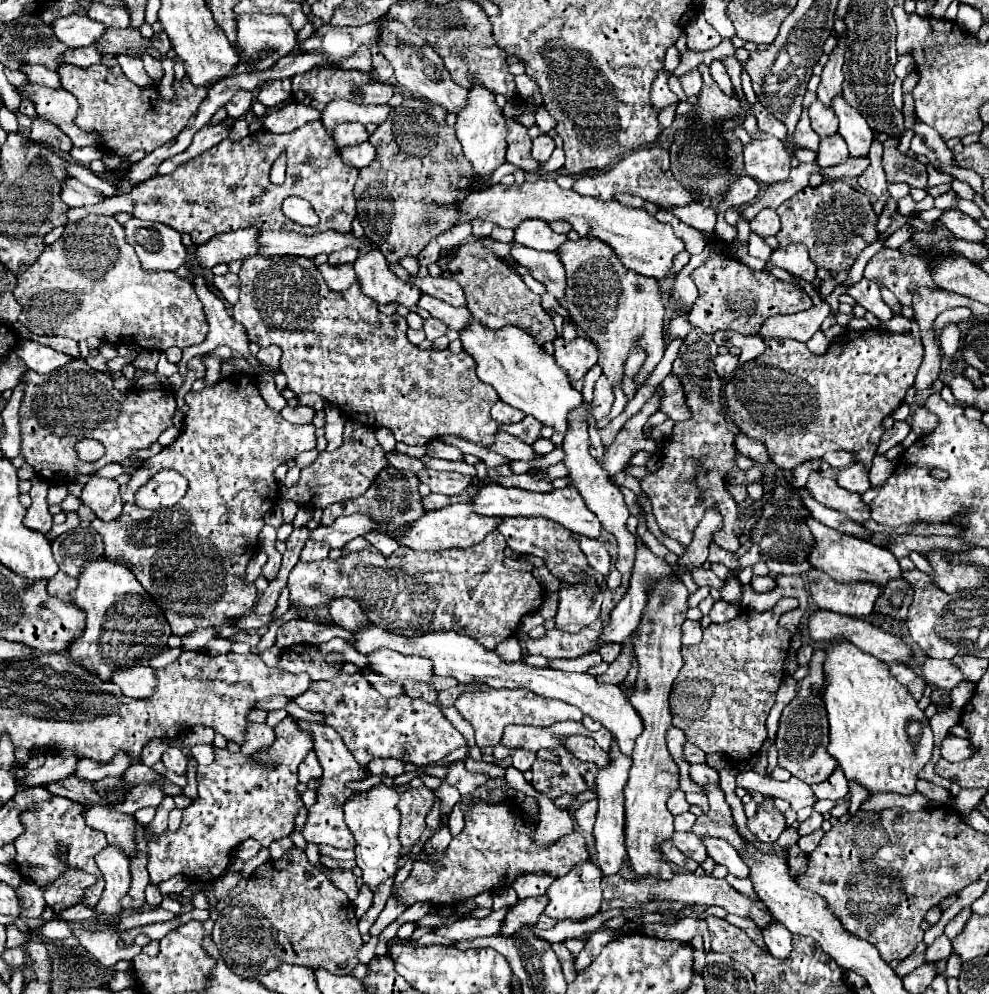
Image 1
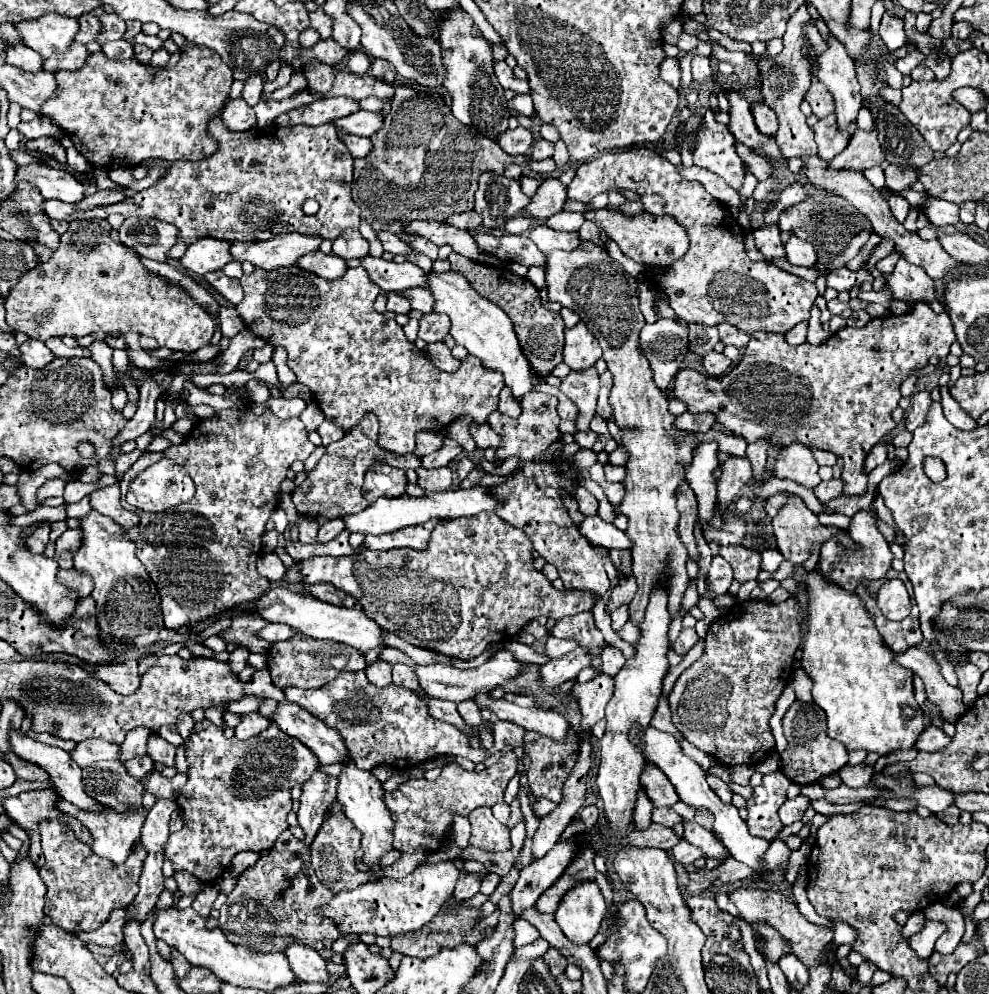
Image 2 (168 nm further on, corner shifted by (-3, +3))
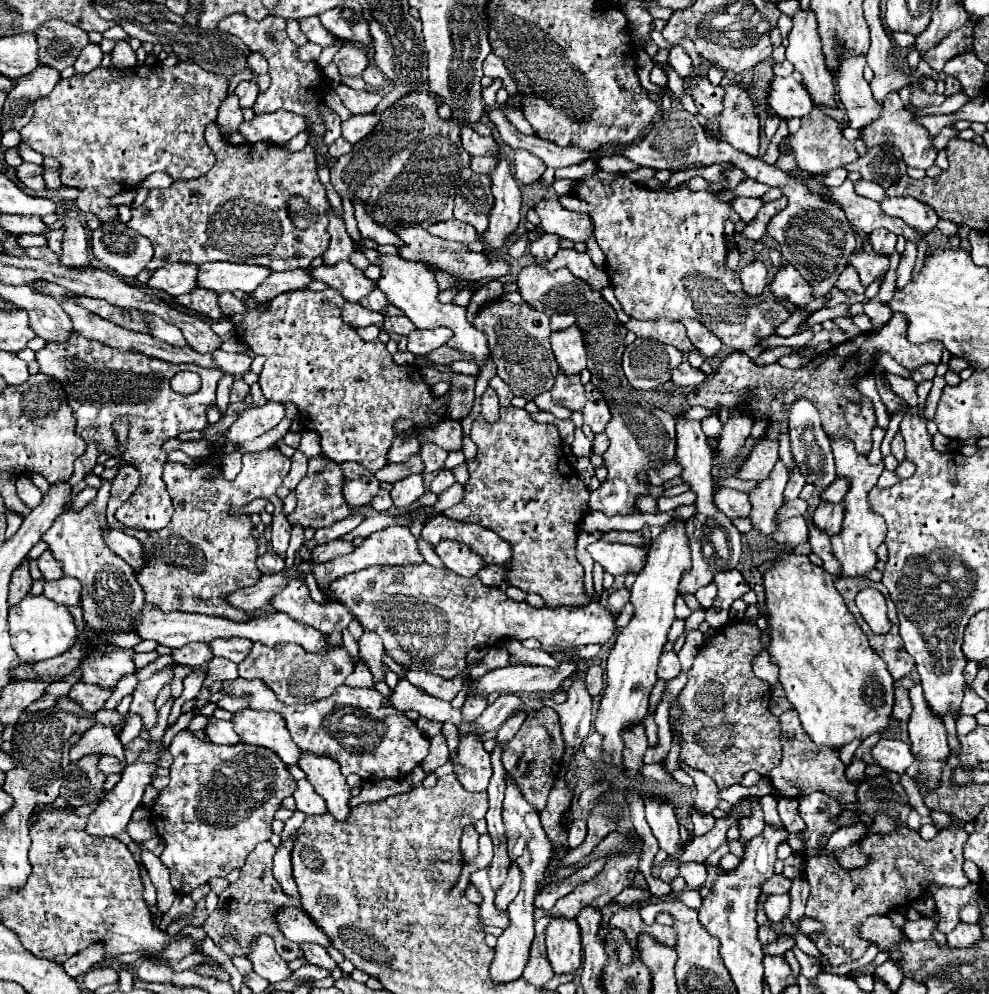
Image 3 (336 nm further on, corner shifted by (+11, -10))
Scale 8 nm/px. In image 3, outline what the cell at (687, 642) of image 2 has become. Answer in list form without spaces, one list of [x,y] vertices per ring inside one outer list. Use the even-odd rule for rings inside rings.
[[[664,652],[660,656],[660,666],[658,666],[658,678],[660,680],[672,680],[680,674],[680,662],[676,652]]]

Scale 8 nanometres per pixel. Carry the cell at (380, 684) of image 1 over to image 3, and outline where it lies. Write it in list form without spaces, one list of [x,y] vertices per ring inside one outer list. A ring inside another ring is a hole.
[[[356,662],[354,672],[346,678],[346,684],[352,688],[372,688],[374,680],[372,680],[372,672],[368,670],[368,666],[364,662]]]

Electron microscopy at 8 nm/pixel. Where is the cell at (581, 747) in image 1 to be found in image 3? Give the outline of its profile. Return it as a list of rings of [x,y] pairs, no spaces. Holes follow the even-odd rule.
[[[400,680],[398,686],[392,690],[390,698],[388,698],[388,706],[400,710],[400,712],[408,712],[408,710],[416,710],[418,714],[430,718],[430,720],[438,720],[438,722],[446,722],[452,720],[456,726],[462,724],[462,714],[460,708],[454,710],[450,702],[438,700],[430,694],[426,694],[422,688],[412,686],[408,680]]]

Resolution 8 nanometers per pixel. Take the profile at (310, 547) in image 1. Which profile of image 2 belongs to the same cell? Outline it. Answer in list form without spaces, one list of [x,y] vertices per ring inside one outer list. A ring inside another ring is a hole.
[[[332,519],[328,523],[324,523],[318,531],[318,543],[328,543],[334,537],[338,537],[344,531],[344,521],[342,519]]]

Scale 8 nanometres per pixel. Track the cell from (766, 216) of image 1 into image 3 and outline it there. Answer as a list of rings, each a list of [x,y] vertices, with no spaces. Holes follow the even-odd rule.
[[[752,262],[740,272],[742,286],[748,296],[760,296],[766,288],[766,266],[762,262]]]

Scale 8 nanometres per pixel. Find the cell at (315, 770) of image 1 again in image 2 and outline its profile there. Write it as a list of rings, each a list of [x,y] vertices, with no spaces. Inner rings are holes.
[[[316,769],[310,775],[310,781],[302,785],[298,821],[300,821],[300,827],[306,831],[306,839],[304,839],[306,847],[310,847],[312,839],[316,837],[324,821],[326,809],[336,799],[336,785],[338,785],[336,777],[330,777],[320,769]]]

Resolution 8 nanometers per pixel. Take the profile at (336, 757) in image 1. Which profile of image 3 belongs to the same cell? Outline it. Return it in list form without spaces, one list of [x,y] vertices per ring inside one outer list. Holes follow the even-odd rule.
[[[244,708],[232,714],[232,726],[244,744],[270,748],[286,764],[298,764],[300,748],[292,742],[292,736],[286,730],[286,722],[280,714]]]

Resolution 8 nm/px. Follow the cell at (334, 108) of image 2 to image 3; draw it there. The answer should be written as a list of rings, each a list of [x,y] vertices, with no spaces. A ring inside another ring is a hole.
[[[288,110],[256,114],[250,122],[244,120],[240,124],[240,134],[246,138],[248,144],[254,142],[284,144],[304,130],[306,130],[306,120]]]

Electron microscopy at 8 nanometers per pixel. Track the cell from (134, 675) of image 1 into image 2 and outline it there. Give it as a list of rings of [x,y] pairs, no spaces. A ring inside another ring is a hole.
[[[126,661],[126,663],[110,663],[110,665],[100,665],[94,671],[94,677],[100,681],[106,681],[116,693],[120,695],[130,695],[138,691],[140,685],[140,673],[138,673],[138,663]]]

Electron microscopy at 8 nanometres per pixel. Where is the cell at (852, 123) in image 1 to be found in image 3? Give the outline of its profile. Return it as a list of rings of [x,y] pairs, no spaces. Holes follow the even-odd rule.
[[[798,10],[794,16],[792,16],[792,30],[788,32],[788,46],[786,46],[786,60],[794,64],[794,70],[802,74],[802,80],[806,82],[808,86],[808,92],[810,96],[820,102],[820,104],[826,104],[830,108],[836,108],[836,102],[834,102],[834,86],[832,86],[832,74],[826,70],[824,66],[824,54],[820,50],[820,36],[818,36],[818,30],[816,30],[816,16],[812,14],[812,10]]]

